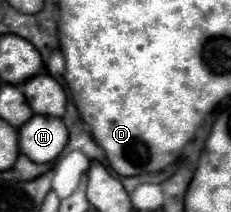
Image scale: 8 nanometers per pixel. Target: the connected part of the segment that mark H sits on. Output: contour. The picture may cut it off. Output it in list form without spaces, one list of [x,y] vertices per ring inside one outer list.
[[[33,116],[19,130],[19,150],[29,160],[47,164],[53,162],[65,148],[69,132],[61,118],[55,116]]]

